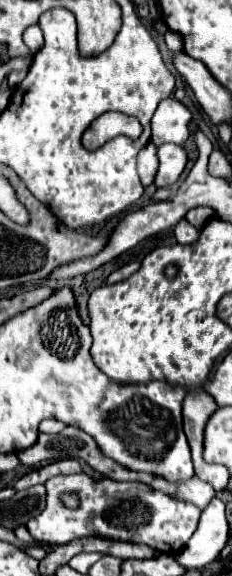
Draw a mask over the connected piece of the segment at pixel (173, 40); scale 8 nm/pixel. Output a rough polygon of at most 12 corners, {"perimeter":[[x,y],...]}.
{"perimeter":[[173,31],[165,33],[169,51],[183,51],[183,39]]}

